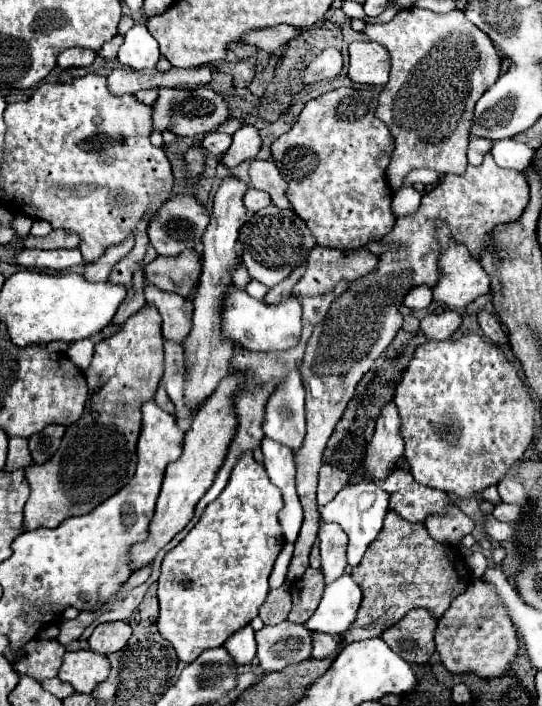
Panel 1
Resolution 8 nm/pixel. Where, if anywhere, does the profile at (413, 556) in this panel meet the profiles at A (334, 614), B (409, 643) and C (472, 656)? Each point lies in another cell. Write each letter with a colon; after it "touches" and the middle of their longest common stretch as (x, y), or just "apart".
A: touches (358, 607)
B: touches (406, 614)
C: touches (455, 598)

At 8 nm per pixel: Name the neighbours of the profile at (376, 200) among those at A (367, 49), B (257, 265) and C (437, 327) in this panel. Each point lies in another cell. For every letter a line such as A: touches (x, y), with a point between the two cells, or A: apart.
A: touches (363, 84)
B: touches (306, 224)
C: apart

